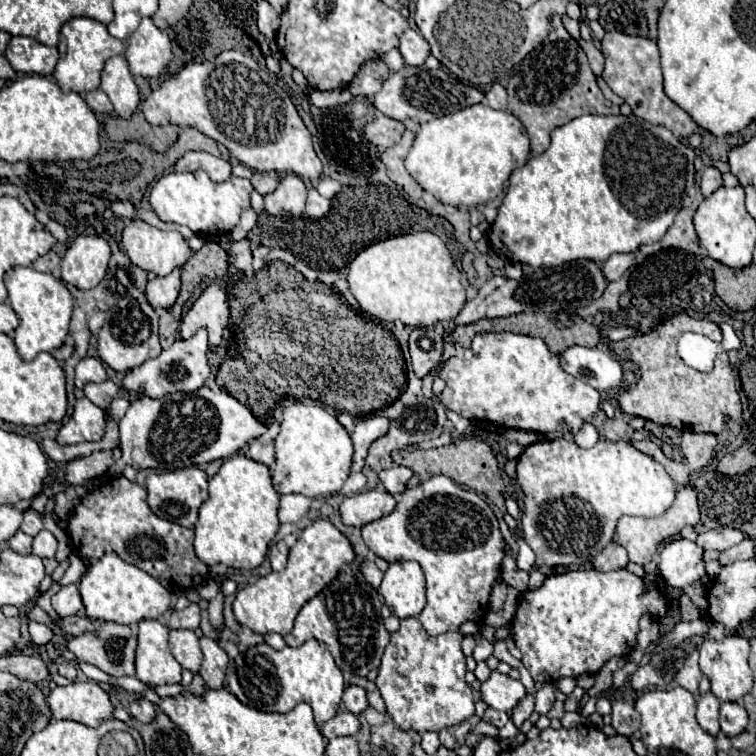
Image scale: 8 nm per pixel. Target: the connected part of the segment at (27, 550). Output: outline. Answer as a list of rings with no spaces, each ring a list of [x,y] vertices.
[[[18,531],[10,541],[8,541],[8,547],[20,555],[30,555],[32,553],[32,537]]]

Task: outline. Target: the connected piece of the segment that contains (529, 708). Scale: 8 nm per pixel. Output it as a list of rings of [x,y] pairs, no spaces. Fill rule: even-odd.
[[[526,695],[516,707],[514,707],[514,711],[512,711],[512,721],[514,721],[514,725],[520,729],[522,727],[522,723],[532,715],[532,711],[534,711],[534,695]]]

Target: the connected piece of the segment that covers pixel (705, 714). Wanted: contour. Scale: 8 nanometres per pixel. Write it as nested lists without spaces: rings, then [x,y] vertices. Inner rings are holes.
[[[712,691],[700,695],[696,719],[698,719],[698,723],[700,723],[710,735],[718,735],[718,733],[720,733],[718,715],[720,715],[720,699],[718,699]]]

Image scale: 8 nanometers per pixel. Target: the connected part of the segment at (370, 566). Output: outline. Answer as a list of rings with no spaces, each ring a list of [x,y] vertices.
[[[366,557],[366,559],[360,563],[360,571],[362,571],[362,575],[366,577],[366,581],[372,583],[372,587],[378,589],[384,573],[374,565],[374,559],[372,559],[372,557]]]

